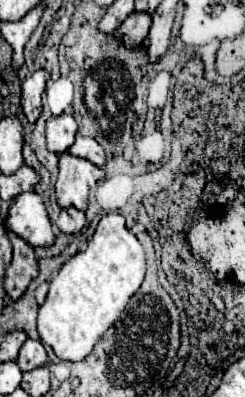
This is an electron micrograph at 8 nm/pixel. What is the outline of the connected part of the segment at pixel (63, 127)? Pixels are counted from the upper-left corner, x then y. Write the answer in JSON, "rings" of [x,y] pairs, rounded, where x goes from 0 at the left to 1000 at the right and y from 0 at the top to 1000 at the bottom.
{"rings":[[[245,287],[245,292],[212,292],[188,307],[188,368],[204,383],[253,388],[269,383],[310,343],[318,312],[294,292],[278,287]]]}

